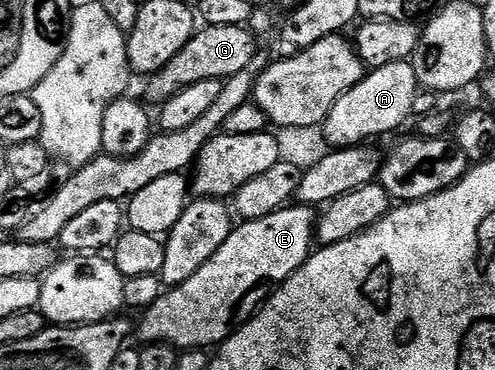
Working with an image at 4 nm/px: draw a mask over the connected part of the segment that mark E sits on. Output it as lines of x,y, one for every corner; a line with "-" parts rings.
300,203
290,204
288,207
275,211
271,215
267,215
263,219
255,219
254,221
241,221
234,228
233,234
227,239
227,243
223,243
223,247
219,247
219,251
215,255
211,255
211,259
207,259
207,263
203,263
203,267
199,267
199,271
195,271
195,275
191,275
191,279
187,279
187,283
172,286
168,291
162,292
161,298
157,300
151,308
144,310
145,317
139,321
139,333
141,329
142,342
145,343
164,343
173,346
178,351
205,351
212,347
220,346
232,333
236,333
246,321
253,318
253,314
269,300
269,296
273,294
273,290
278,285
283,284
291,275
295,275
295,271
299,271
303,267
303,263
311,256
315,249
315,213
310,206

